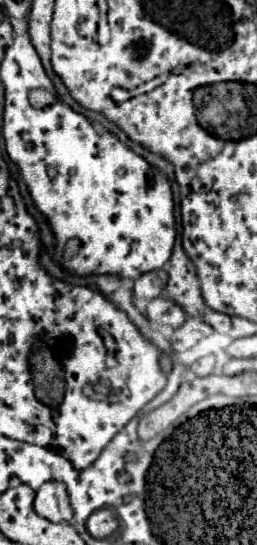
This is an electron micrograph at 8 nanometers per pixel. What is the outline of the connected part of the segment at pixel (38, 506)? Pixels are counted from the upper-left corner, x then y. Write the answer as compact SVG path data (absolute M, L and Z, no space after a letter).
M62 481L44 483L36 491L34 509L40 517L44 517L52 523L62 523L62 521L72 521L74 519L74 509L70 505L68 489Z

